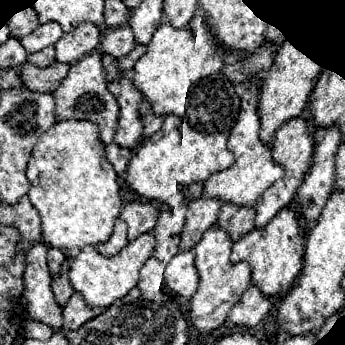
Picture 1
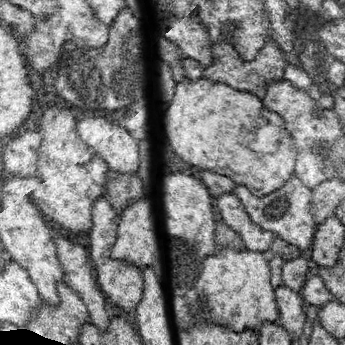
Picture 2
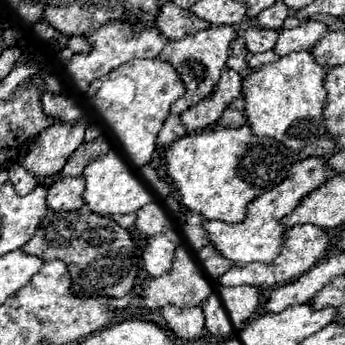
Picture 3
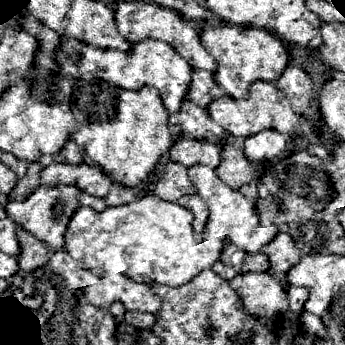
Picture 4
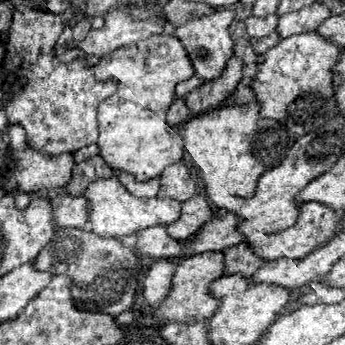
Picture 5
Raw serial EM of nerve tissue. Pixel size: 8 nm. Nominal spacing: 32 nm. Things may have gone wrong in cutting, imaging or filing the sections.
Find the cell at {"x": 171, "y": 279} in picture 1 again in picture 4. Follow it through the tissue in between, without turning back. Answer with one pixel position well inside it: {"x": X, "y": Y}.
{"x": 266, "y": 144}

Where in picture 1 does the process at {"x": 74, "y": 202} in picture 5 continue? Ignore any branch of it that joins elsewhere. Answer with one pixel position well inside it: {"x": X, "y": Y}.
{"x": 76, "y": 313}

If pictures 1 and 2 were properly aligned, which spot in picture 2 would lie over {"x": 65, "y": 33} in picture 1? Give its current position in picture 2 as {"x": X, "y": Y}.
{"x": 342, "y": 243}

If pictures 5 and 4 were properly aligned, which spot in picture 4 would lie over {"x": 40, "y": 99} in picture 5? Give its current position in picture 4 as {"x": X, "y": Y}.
{"x": 203, "y": 338}

